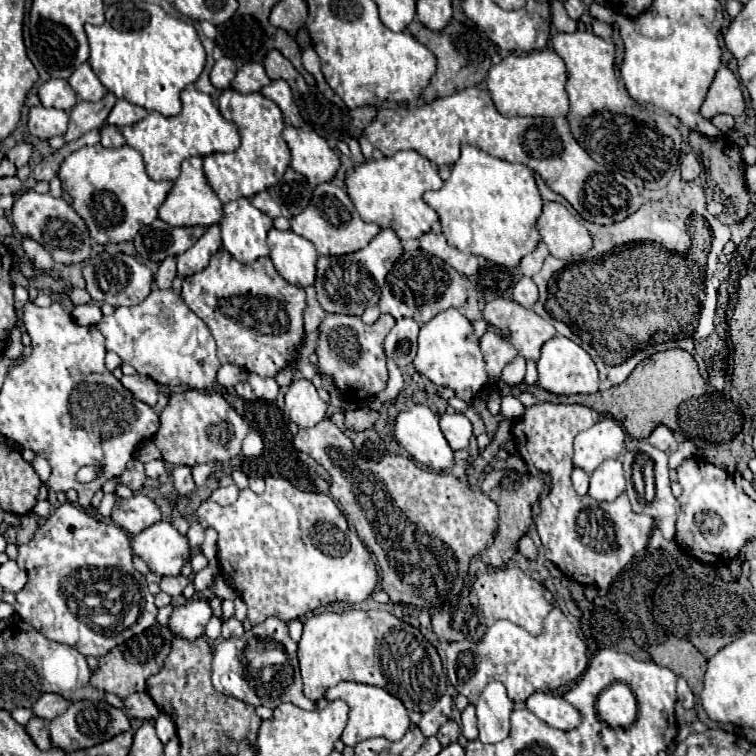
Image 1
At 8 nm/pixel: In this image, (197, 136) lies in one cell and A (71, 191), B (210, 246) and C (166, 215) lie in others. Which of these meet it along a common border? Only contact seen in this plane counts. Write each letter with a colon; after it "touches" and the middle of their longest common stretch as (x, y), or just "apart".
A: touches (144, 165)
B: apart
C: touches (183, 161)

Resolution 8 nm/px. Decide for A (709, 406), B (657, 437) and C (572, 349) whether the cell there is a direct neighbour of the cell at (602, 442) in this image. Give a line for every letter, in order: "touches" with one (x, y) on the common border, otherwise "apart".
A: touches (618, 421)
B: apart
C: apart

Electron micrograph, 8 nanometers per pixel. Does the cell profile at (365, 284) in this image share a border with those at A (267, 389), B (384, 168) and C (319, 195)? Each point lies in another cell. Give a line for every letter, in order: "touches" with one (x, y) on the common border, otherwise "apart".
A: apart
B: touches (393, 232)
C: touches (353, 251)

